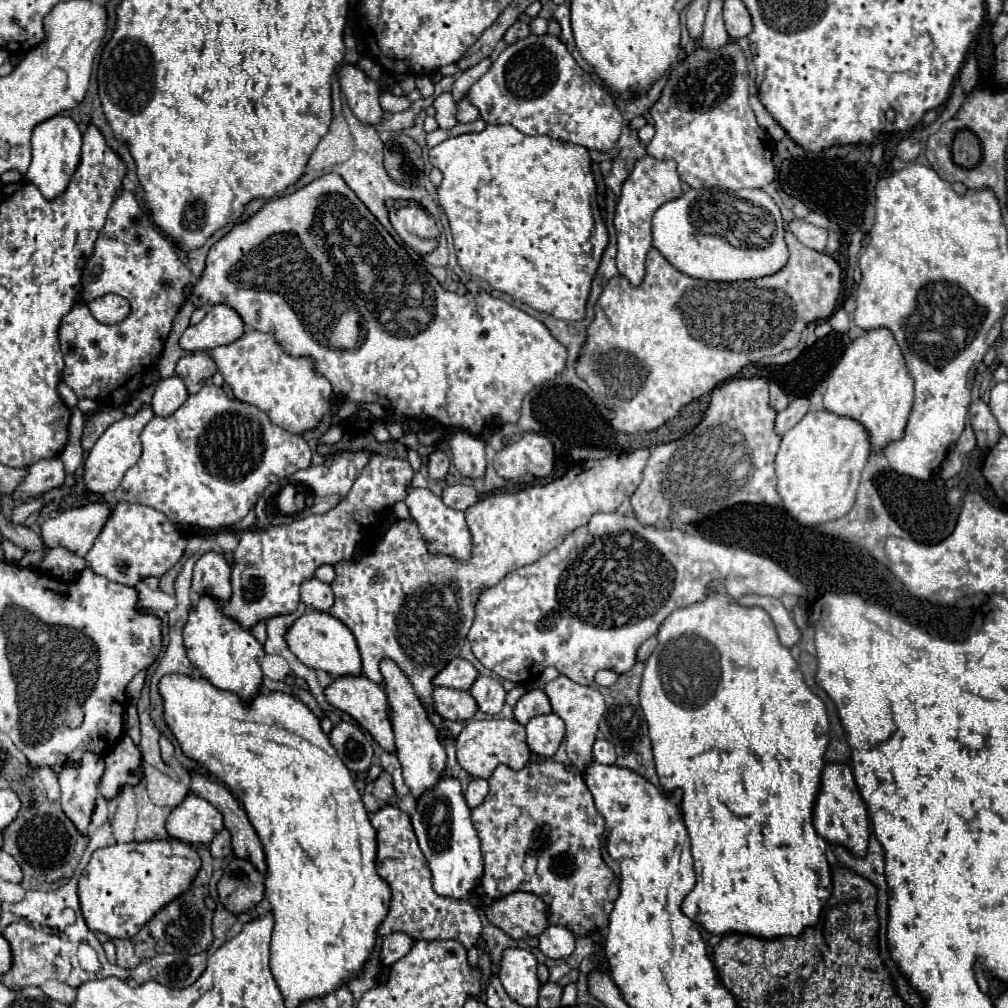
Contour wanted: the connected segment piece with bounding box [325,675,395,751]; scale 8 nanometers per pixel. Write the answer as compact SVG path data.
M343 675L343 677L333 677L333 683L329 687L325 687L325 699L349 713L363 729L367 729L371 733L371 737L385 749L385 751L395 751L395 743L393 743L393 729L389 723L389 707L387 707L387 695L381 689L381 685L373 683L371 679L367 679L365 675Z

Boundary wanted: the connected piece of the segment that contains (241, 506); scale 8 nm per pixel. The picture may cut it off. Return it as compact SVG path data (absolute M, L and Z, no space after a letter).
M203 385L199 393L189 395L187 403L183 403L175 415L167 419L153 417L141 431L141 445L143 455L117 487L117 501L135 501L161 511L173 523L197 525L213 531L227 529L241 521L271 483L311 467L311 449L303 437L281 429L255 405L229 399L217 385Z

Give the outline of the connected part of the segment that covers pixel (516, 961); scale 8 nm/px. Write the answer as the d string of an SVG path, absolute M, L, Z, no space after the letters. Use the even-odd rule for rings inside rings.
M505 949L499 979L507 995L523 1007L537 1007L537 959L527 949Z

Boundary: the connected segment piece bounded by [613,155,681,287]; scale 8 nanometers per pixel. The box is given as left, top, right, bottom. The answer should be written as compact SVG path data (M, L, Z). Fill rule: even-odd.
M649 155L635 161L633 171L621 185L621 197L615 209L615 233L617 233L617 271L629 279L635 287L645 275L645 255L651 249L651 217L667 201L681 195L681 181L677 175L677 163L673 159L653 159Z

